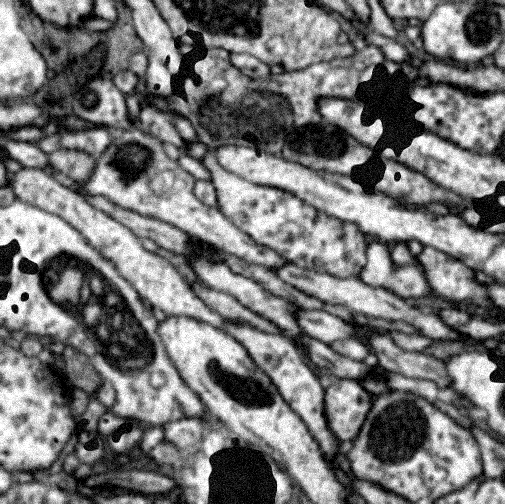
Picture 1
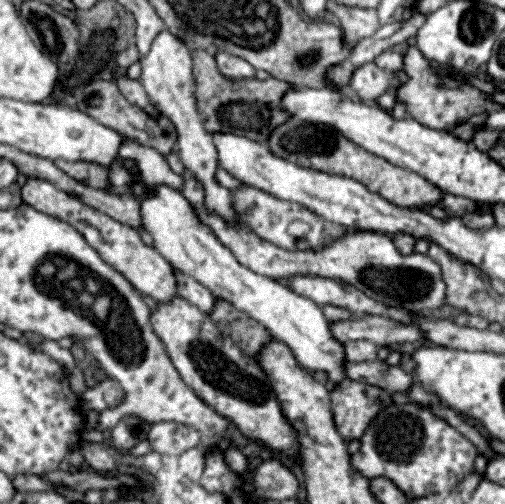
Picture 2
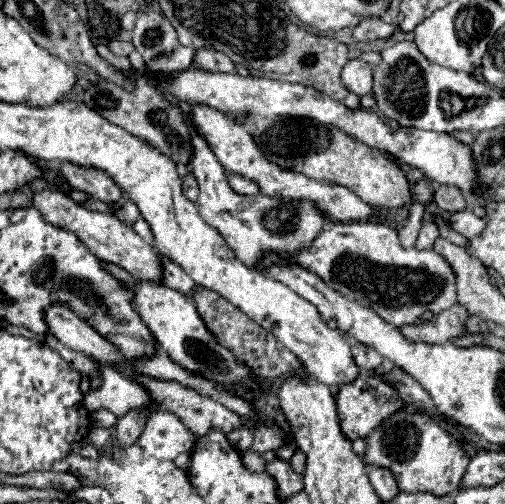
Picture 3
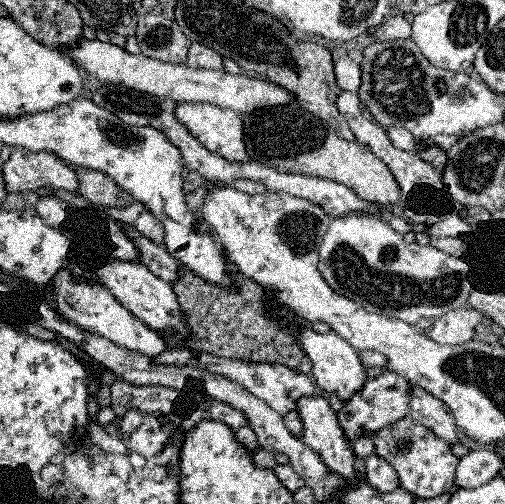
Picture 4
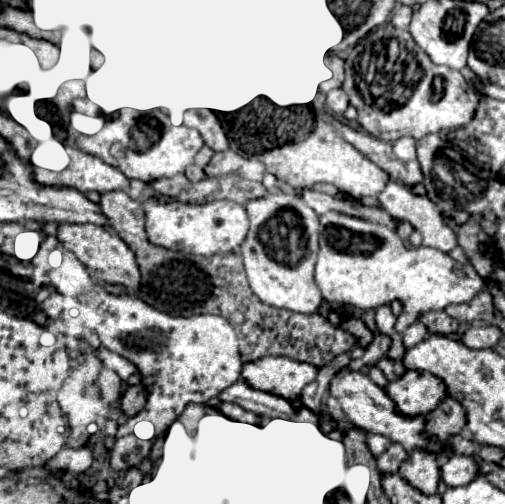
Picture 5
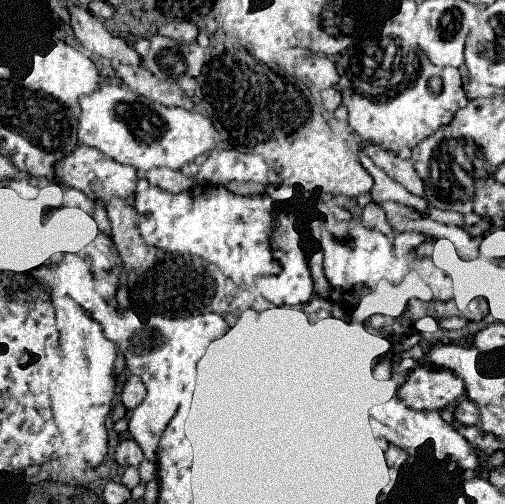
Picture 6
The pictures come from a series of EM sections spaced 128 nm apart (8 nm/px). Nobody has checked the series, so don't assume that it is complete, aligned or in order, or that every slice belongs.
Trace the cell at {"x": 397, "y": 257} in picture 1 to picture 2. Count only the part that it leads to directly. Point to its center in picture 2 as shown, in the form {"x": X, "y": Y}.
{"x": 405, "y": 244}

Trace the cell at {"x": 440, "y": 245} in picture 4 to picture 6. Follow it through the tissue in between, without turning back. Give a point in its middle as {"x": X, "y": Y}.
{"x": 385, "y": 190}

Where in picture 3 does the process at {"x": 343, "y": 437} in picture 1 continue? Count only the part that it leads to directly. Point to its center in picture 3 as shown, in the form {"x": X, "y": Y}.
{"x": 361, "y": 406}

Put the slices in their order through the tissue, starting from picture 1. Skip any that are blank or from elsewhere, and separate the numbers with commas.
1, 2, 3, 4, 5, 6

